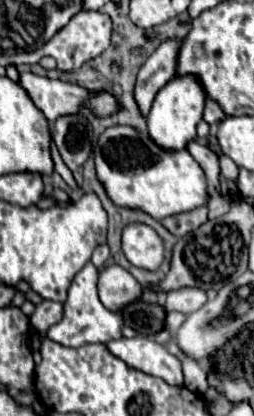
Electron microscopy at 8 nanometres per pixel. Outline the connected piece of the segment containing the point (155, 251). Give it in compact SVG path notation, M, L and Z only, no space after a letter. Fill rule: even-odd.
M132 224L124 228L122 250L134 266L146 270L156 270L164 258L160 236L144 224Z

